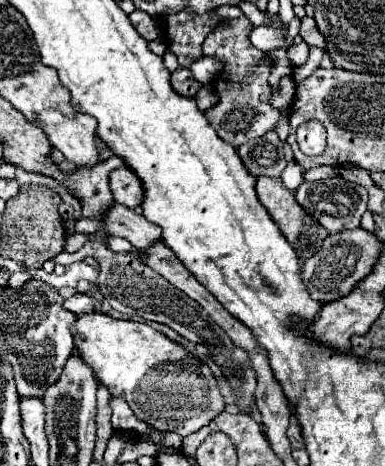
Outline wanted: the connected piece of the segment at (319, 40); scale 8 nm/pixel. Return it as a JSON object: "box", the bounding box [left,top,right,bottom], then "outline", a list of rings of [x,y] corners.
{"box":[299,18,325,50],"outline":[[[301,18],[301,30],[299,30],[299,34],[303,36],[303,40],[307,42],[307,44],[315,44],[315,46],[319,46],[319,48],[323,48],[325,50],[325,36],[319,32],[319,28],[317,28],[317,24],[315,24],[315,20],[313,18]]]}

